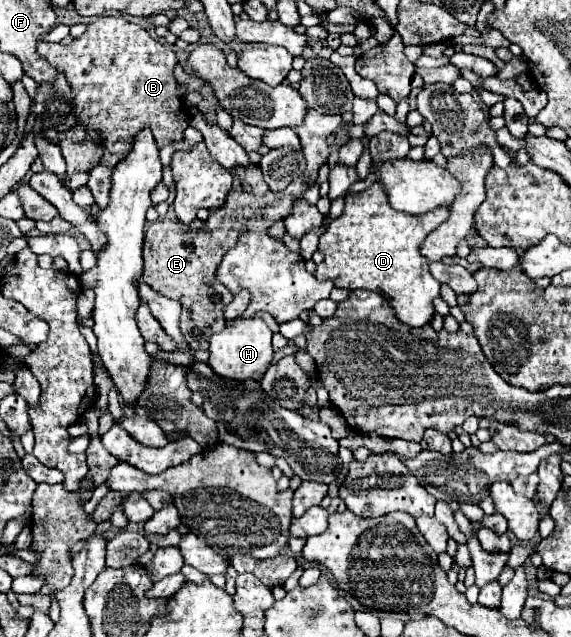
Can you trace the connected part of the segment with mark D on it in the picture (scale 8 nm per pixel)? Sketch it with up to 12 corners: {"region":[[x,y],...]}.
{"region":[[374,182],[320,236],[316,278],[388,298],[428,324],[440,284],[422,240],[450,208],[410,216]]}

